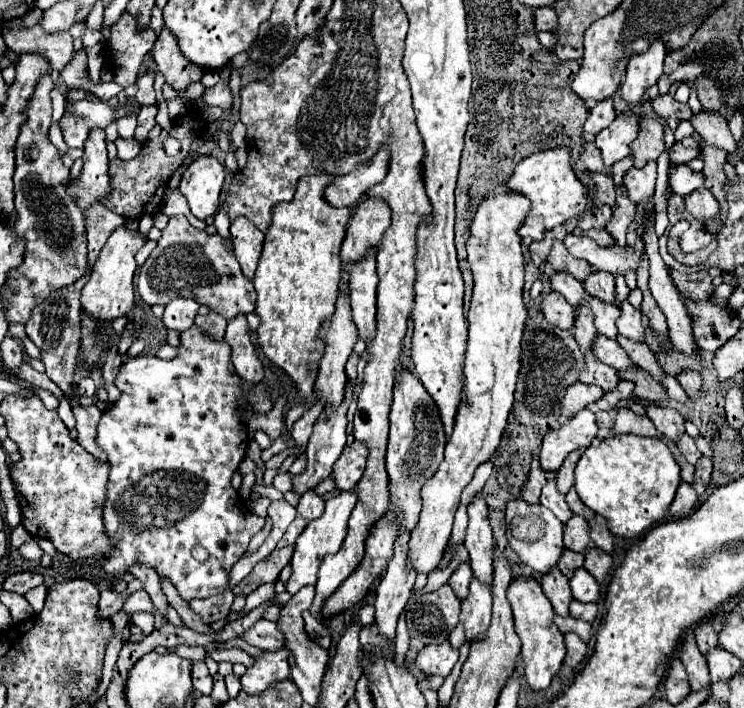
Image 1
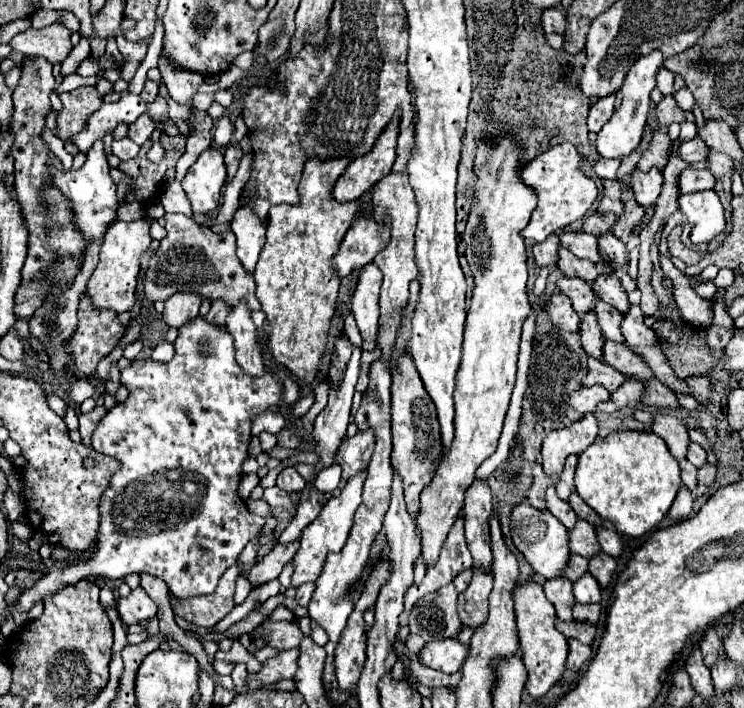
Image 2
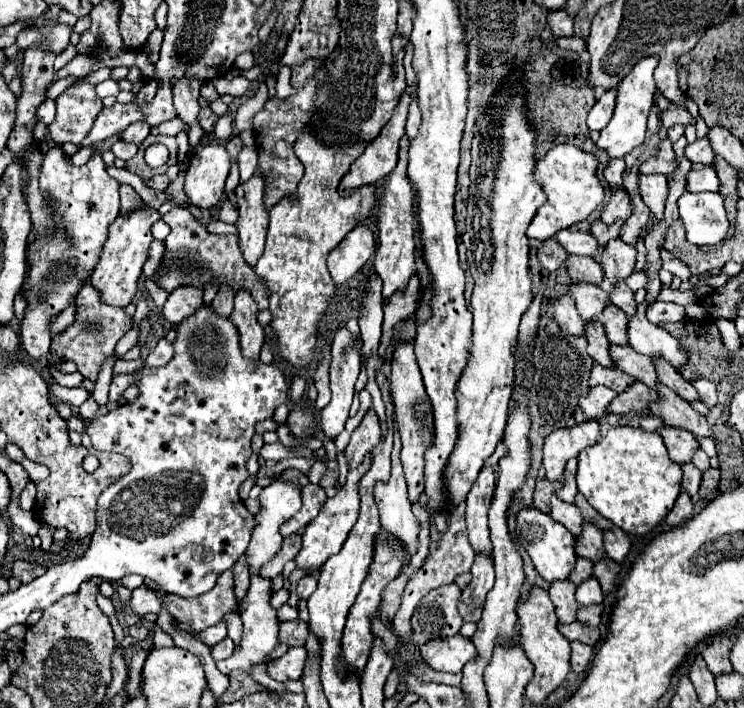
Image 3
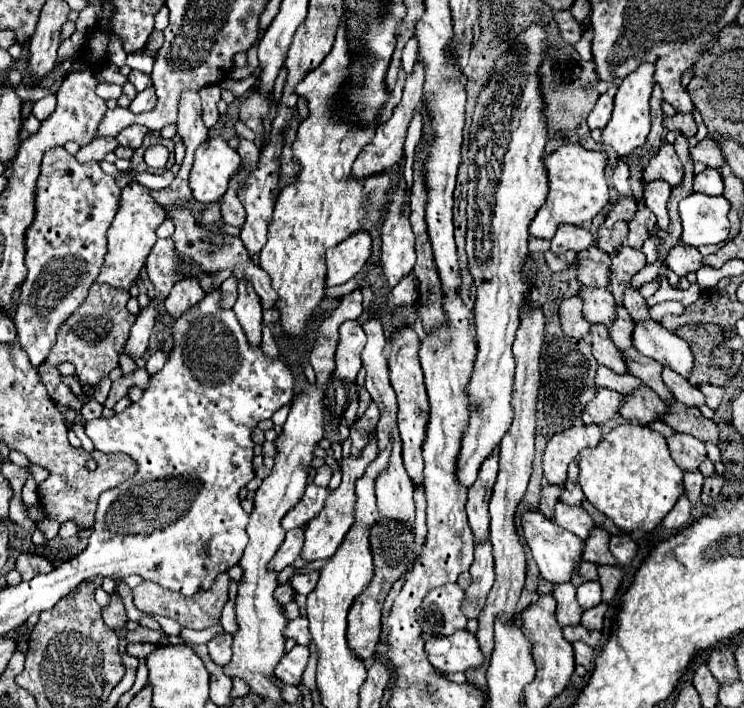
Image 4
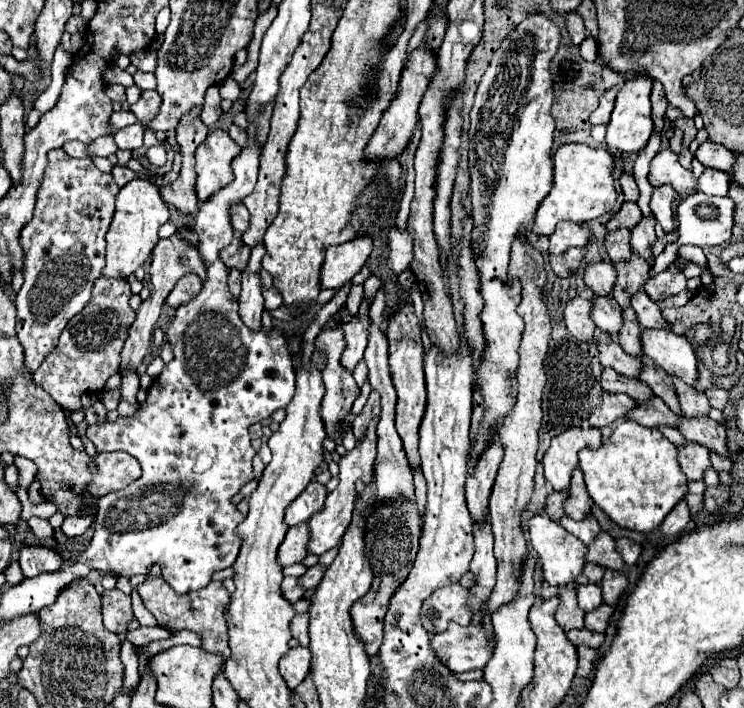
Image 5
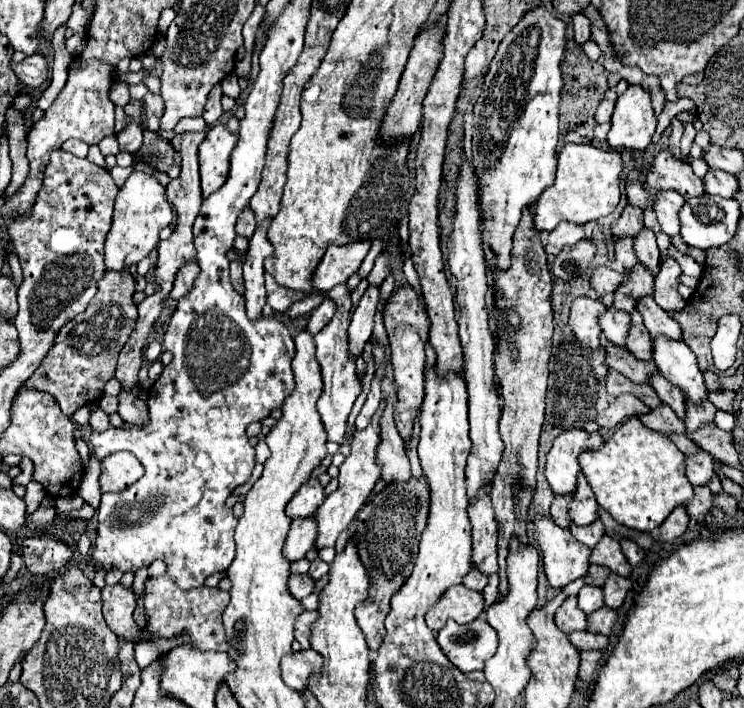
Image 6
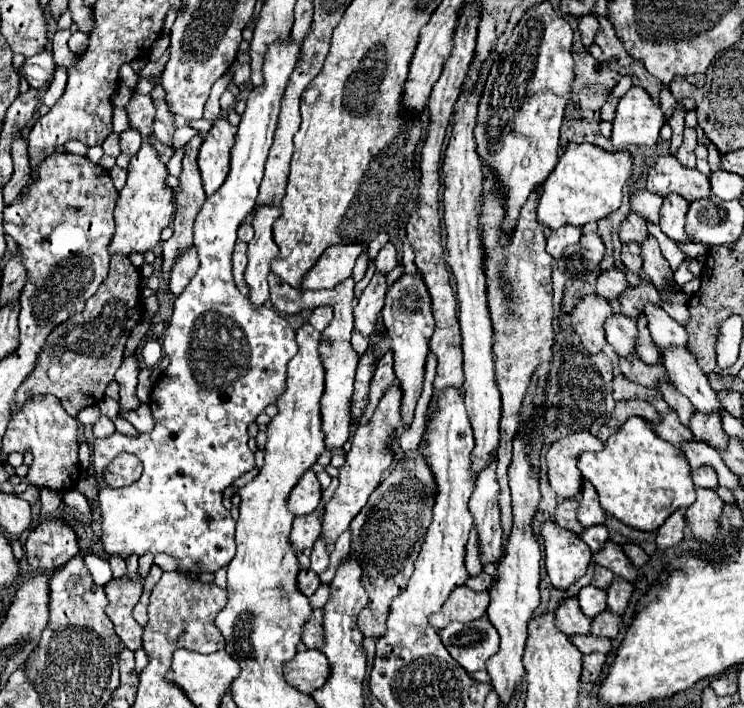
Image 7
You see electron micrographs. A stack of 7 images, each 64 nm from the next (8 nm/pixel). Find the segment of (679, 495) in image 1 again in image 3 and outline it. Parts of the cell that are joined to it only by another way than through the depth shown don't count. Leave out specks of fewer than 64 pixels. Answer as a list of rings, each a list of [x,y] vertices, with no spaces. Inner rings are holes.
[[[680,492],[674,508],[666,516],[666,524],[668,526],[680,526],[680,524],[688,522],[690,516],[692,516],[692,500],[690,500],[690,496],[686,492]]]

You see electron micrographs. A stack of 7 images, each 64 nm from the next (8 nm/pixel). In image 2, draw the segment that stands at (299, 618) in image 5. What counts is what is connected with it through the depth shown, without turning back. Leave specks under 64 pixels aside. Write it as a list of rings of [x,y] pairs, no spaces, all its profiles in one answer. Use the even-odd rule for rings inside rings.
[[[270,620],[270,632],[272,632],[272,638],[268,646],[278,648],[278,650],[298,648],[298,644],[304,638],[304,632],[300,630],[300,624],[296,620],[294,622],[272,622]]]

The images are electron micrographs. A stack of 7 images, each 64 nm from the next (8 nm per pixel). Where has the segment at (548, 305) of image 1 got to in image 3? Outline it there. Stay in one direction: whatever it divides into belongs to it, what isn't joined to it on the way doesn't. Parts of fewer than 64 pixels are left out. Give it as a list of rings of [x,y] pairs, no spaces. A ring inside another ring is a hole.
[[[560,296],[554,302],[554,318],[558,320],[558,326],[562,332],[572,336],[582,336],[586,330],[586,322],[578,316],[576,302],[572,296]]]

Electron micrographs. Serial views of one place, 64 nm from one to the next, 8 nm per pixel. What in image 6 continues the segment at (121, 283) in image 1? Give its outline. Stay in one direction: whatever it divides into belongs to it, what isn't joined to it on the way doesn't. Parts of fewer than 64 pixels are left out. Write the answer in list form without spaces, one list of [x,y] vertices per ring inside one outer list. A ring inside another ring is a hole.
[[[132,170],[130,178],[116,196],[114,222],[106,236],[106,270],[122,270],[148,256],[160,242],[160,230],[170,226],[172,218],[174,214],[166,198],[166,188],[158,182],[158,178],[144,170]]]

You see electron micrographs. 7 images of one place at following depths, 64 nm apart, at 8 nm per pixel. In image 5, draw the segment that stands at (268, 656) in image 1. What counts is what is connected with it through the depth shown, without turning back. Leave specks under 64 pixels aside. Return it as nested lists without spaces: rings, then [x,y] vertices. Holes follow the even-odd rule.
[[[302,646],[292,648],[286,652],[286,656],[282,656],[280,674],[286,680],[290,690],[294,690],[306,678],[310,662],[312,662],[312,652],[308,648],[302,648]]]

